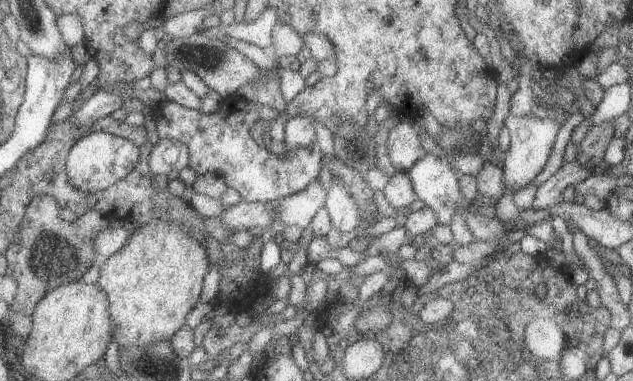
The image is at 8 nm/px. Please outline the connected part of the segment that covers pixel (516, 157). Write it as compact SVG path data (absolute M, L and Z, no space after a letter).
M509 114L505 120L511 145L504 153L504 184L505 190L509 187L525 187L526 183L532 181L545 167L561 128L561 121L556 114L549 114L546 118L535 116L516 117Z

